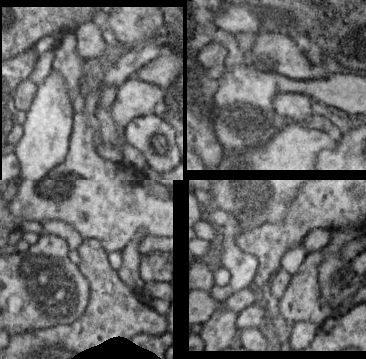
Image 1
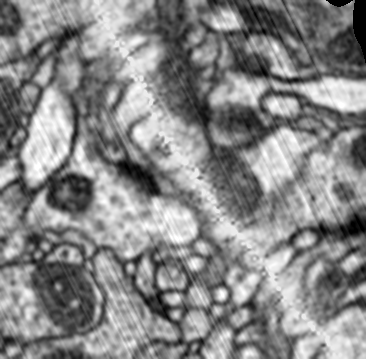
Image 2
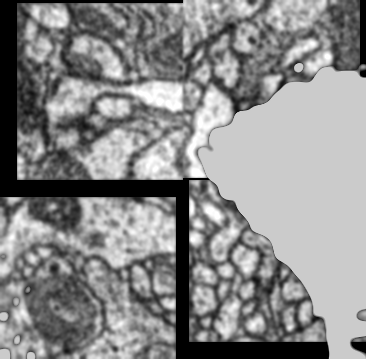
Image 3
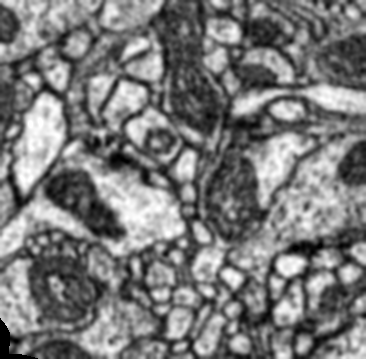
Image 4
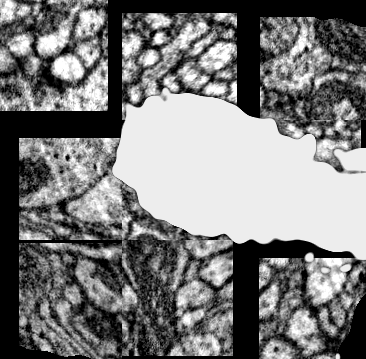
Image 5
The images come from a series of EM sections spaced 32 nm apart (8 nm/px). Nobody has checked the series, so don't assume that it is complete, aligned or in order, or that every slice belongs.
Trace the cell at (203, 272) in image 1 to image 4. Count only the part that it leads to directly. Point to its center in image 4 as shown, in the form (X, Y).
(184, 296)

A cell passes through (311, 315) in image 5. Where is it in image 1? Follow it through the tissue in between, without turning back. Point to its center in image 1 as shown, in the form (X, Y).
(67, 61)

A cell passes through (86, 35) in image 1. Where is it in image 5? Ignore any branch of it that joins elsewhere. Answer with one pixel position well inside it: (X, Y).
(277, 351)

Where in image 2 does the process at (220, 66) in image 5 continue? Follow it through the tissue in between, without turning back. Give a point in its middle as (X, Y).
(196, 324)

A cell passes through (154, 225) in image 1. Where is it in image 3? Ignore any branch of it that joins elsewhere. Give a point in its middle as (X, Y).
(89, 213)

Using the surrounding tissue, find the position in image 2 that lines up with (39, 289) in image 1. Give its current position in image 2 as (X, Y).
(54, 298)

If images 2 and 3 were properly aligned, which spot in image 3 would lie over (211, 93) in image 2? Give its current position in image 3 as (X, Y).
(45, 97)

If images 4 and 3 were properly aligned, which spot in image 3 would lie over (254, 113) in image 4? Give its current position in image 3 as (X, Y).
(77, 111)

